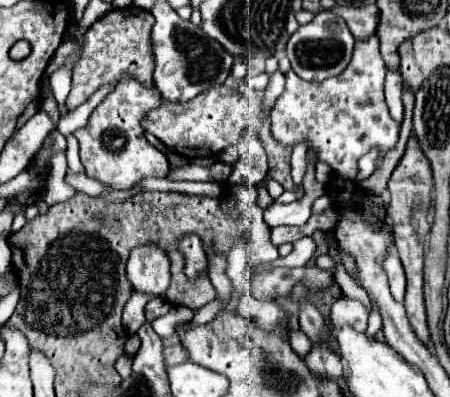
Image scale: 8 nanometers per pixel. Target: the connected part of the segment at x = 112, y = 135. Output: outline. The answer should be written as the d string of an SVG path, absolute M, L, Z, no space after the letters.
M134 80L120 82L120 86L116 86L114 92L110 92L94 109L88 125L74 132L80 144L79 156L86 168L86 176L112 190L132 188L144 178L166 178L166 156L148 144L140 126L142 116L156 106L160 106L158 92L144 88Z

